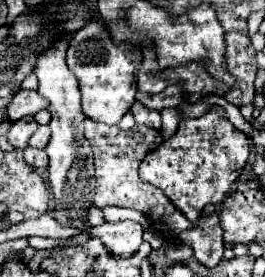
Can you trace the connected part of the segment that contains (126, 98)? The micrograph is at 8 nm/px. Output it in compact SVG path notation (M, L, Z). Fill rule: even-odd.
M89 21L85 27L73 33L67 49L67 65L79 79L79 89L83 95L83 111L89 119L107 125L121 121L121 117L135 103L139 63L141 59L133 55L129 43L121 45L113 43L103 21Z

